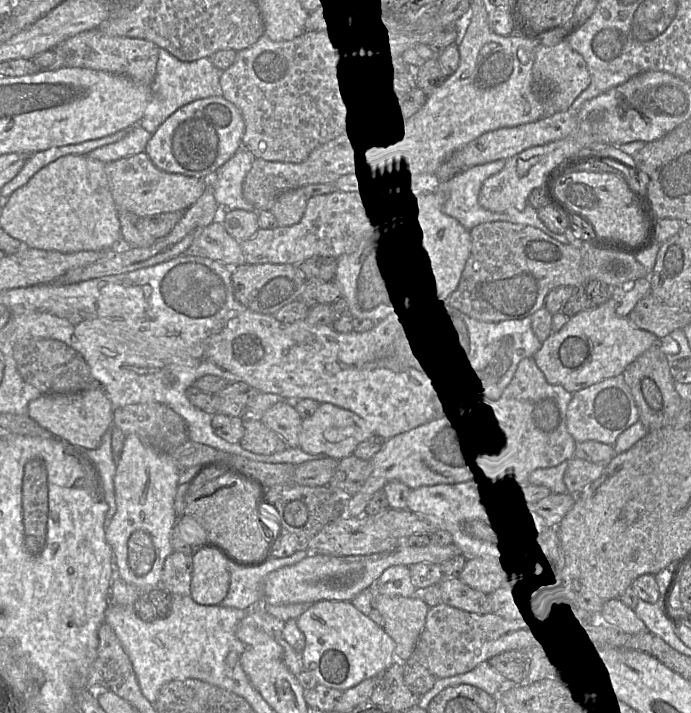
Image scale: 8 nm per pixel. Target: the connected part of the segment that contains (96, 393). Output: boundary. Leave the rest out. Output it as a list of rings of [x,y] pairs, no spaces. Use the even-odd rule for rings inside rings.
[[[103,388],[83,390],[72,394],[41,394],[28,405],[28,416],[70,447],[96,449],[106,431],[113,426],[113,405]]]

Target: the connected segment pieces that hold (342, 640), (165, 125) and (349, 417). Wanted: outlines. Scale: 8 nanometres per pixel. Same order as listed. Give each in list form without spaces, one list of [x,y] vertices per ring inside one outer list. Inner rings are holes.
[[[350,601],[315,602],[296,618],[296,622],[305,636],[305,647],[302,652],[303,667],[315,675],[319,684],[344,692],[367,678],[383,674],[395,662],[394,640]]]
[[[221,97],[189,103],[169,116],[149,139],[145,154],[159,169],[205,180],[242,146],[245,122],[239,109]]]
[[[322,403],[310,417],[302,420],[297,448],[309,454],[341,460],[353,455],[357,446],[372,435],[368,423],[354,412],[331,403]]]

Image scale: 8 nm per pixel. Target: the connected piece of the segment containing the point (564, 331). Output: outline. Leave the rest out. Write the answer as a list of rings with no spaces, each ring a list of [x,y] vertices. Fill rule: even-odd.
[[[610,298],[595,308],[584,310],[568,318],[560,331],[551,333],[542,342],[541,348],[535,353],[533,359],[548,383],[560,385],[573,394],[605,379],[621,376],[629,364],[649,348],[659,344],[659,341],[660,339],[651,332],[634,326],[628,317],[618,316]]]

